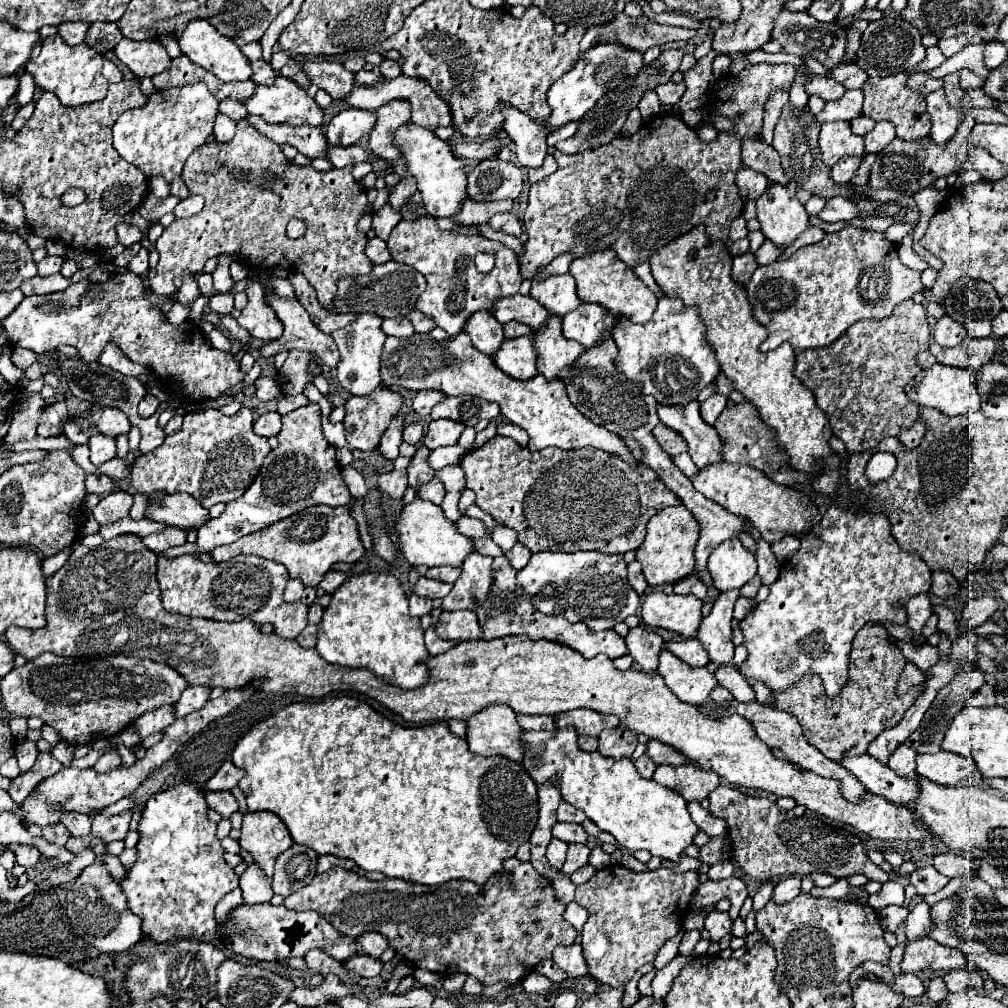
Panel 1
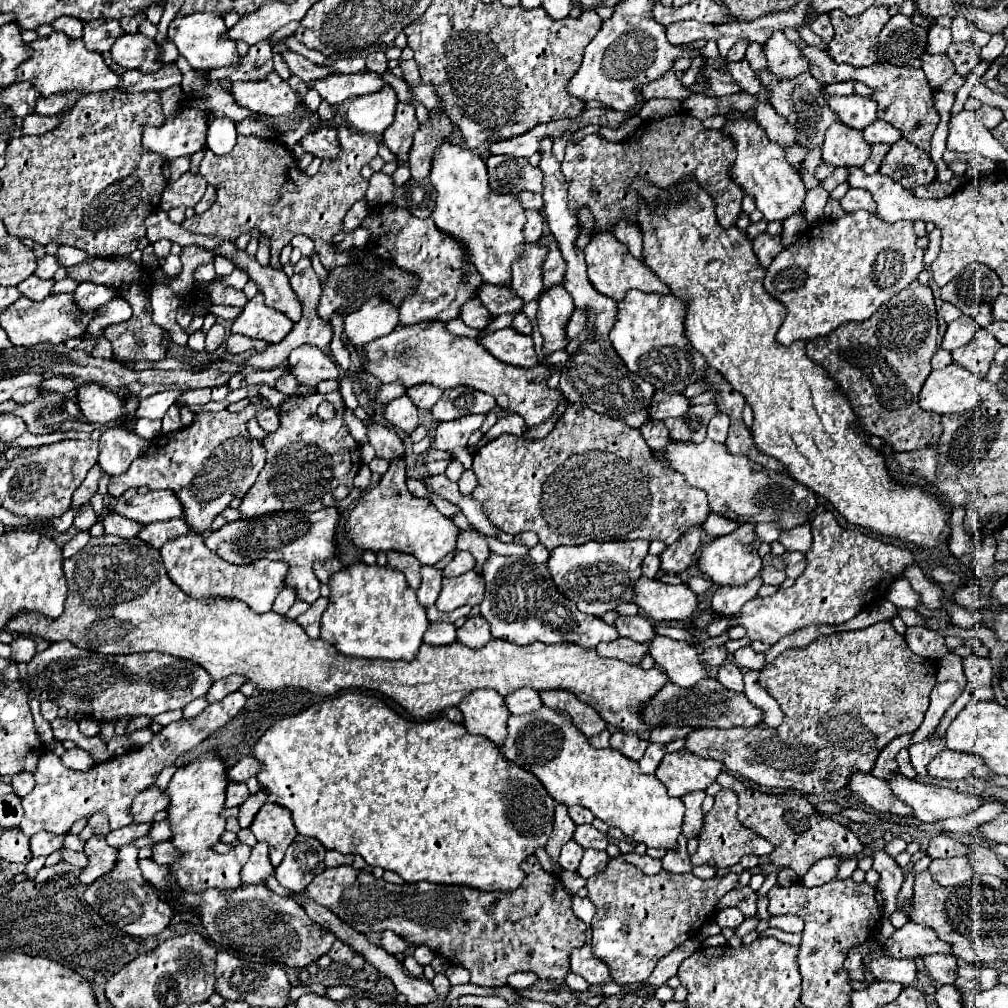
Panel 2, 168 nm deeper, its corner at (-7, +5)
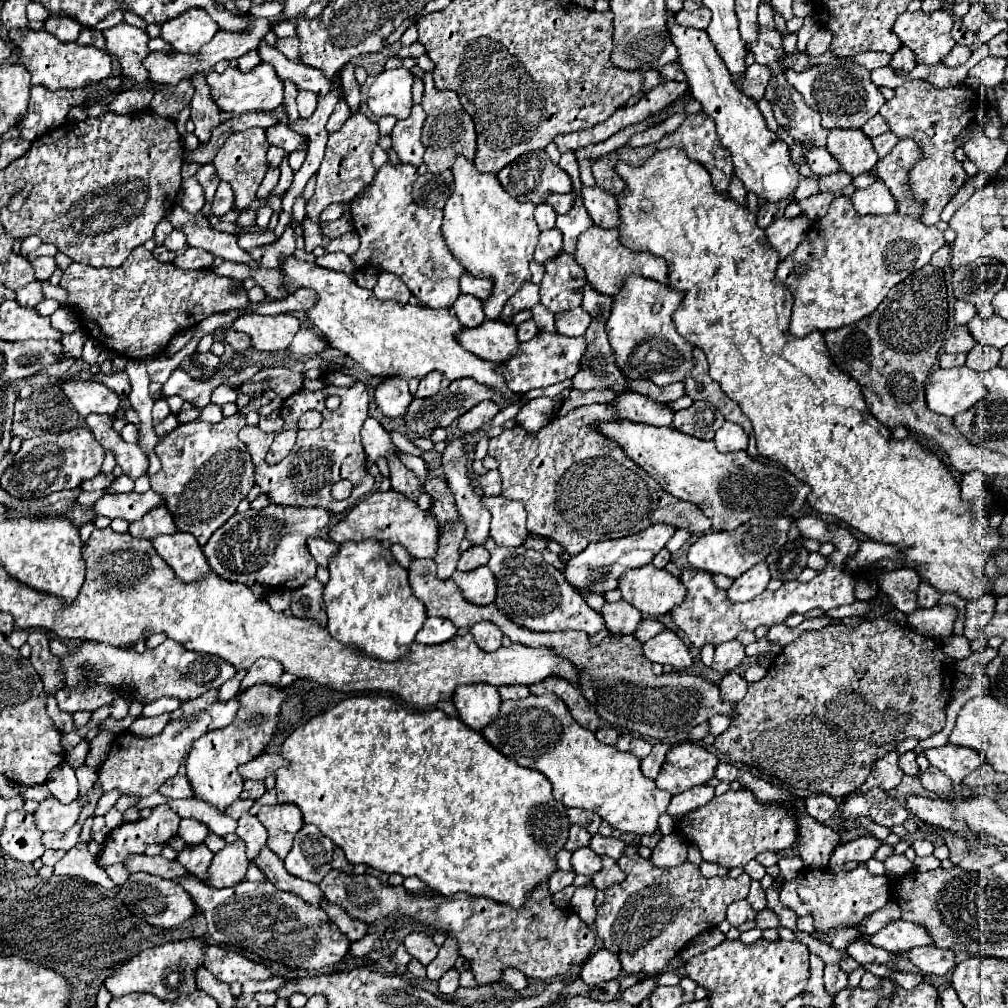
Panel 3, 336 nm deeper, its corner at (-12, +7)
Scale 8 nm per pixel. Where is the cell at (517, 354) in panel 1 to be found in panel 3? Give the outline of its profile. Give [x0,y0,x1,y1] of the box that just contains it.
[456,320,518,364]

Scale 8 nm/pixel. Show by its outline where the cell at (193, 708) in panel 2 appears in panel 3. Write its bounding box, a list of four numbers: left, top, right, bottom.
[218,670,246,702]

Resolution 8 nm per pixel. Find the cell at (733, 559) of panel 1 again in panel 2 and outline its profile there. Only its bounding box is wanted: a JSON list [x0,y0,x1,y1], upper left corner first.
[699,524,761,586]

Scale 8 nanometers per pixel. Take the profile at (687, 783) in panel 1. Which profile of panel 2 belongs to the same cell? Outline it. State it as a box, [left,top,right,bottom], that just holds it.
[655,750,723,798]

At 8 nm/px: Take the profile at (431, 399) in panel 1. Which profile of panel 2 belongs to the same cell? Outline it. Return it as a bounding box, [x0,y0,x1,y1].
[407,384,443,410]

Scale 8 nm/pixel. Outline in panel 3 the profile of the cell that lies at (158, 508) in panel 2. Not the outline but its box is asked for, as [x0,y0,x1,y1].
[94,490,164,522]

